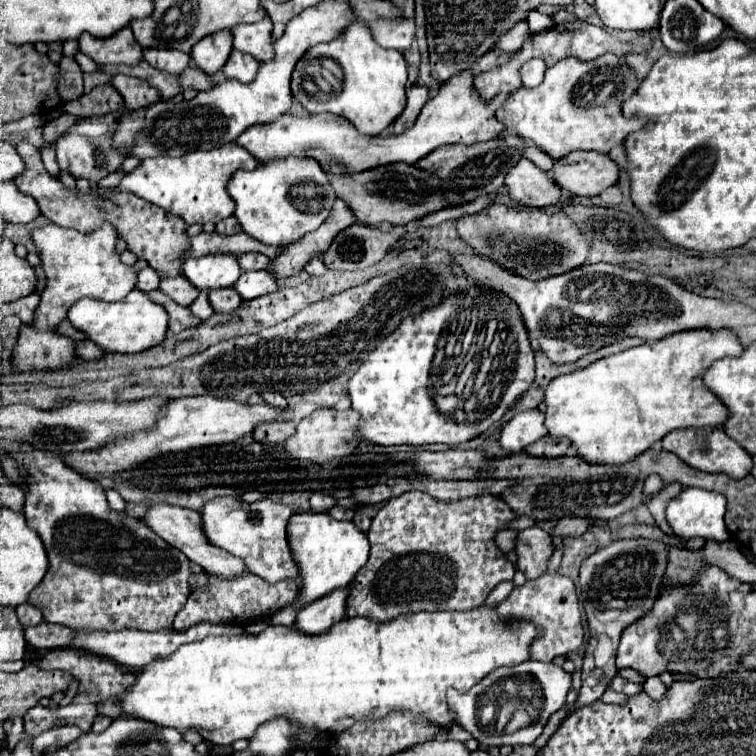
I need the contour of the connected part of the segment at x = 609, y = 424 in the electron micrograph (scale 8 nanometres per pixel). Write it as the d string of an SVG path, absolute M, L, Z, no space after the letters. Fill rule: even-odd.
M691 330L683 334L671 334L667 338L655 340L653 344L643 344L605 356L587 368L561 374L549 382L543 398L543 406L547 408L545 426L549 436L553 440L567 438L585 462L611 464L629 462L671 430L723 426L727 420L727 408L703 386L701 376L713 364L713 360L723 356L739 356L741 352L743 346L729 330L719 330L719 334L711 334L709 330Z

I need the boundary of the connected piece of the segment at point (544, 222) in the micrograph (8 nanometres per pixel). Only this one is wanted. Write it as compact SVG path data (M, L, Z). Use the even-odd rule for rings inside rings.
M493 204L477 214L463 216L457 222L457 232L479 254L529 280L543 280L573 270L585 262L589 250L587 238L579 234L577 226L571 226L571 220L563 212L545 212L541 208L517 210Z

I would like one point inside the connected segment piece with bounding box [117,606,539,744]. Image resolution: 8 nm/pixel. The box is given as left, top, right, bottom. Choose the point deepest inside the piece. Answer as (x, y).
(223, 687)

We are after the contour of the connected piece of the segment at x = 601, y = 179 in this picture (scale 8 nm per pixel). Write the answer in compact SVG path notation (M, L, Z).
M579 152L579 162L559 158L549 170L555 184L573 196L599 196L619 178L617 164L599 152Z

